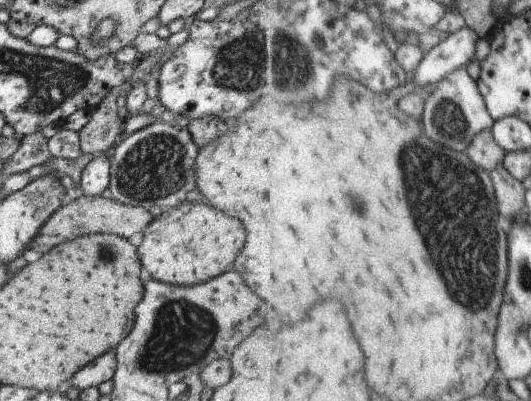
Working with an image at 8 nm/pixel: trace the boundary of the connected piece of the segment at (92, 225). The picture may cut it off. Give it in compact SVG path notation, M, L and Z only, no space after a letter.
M80 194L79 197L71 202L59 205L47 217L40 229L37 229L36 235L33 235L32 241L29 241L27 249L44 253L60 242L95 233L109 233L129 238L129 236L133 236L137 232L142 232L152 218L153 216L143 207L128 207L120 205L113 200Z

